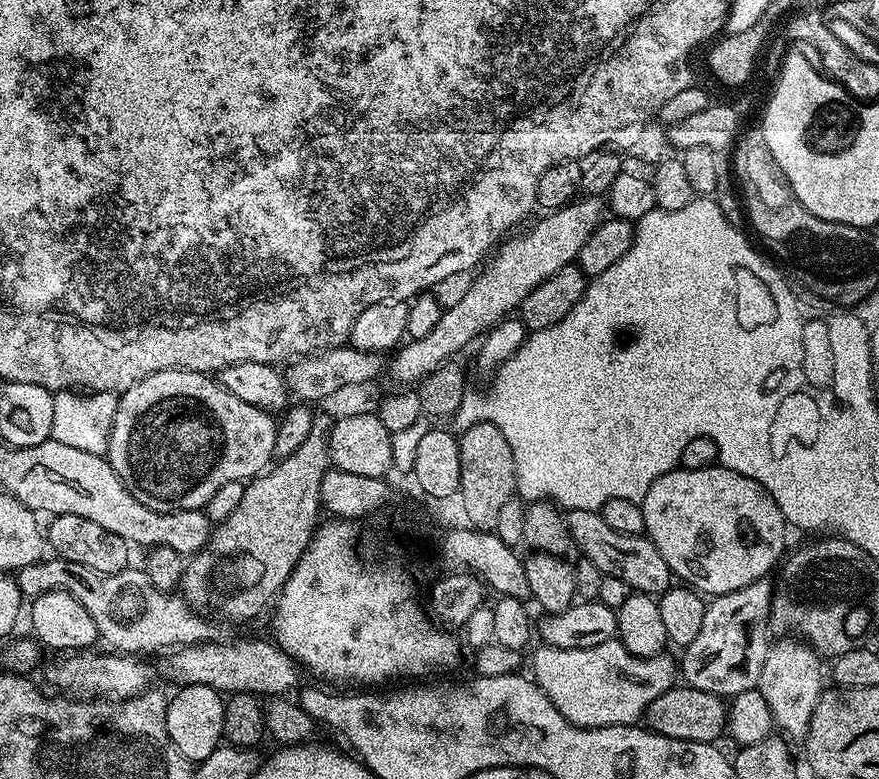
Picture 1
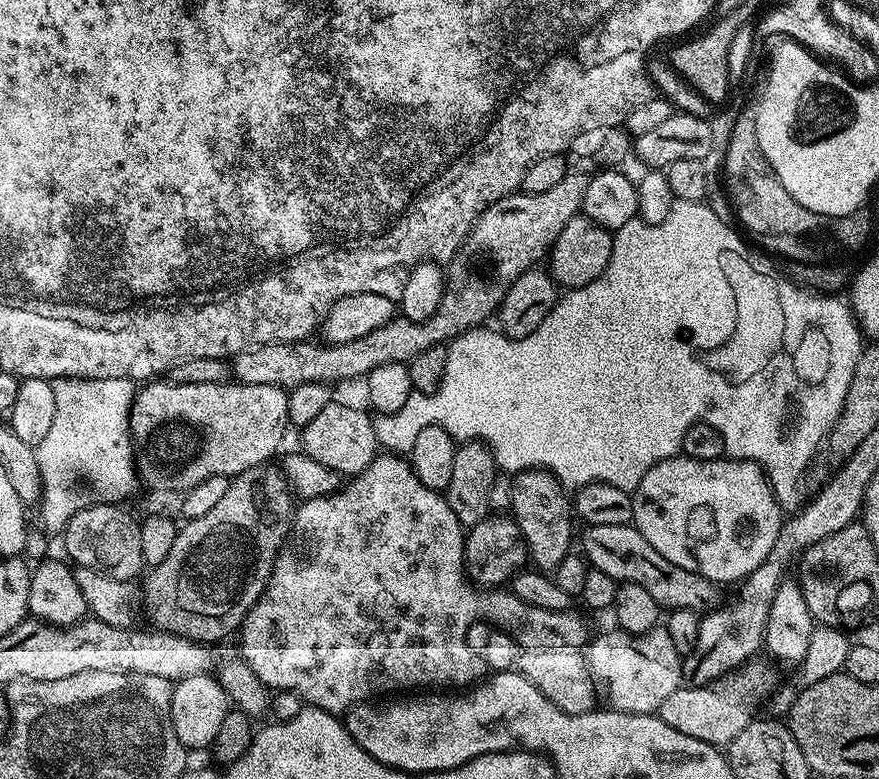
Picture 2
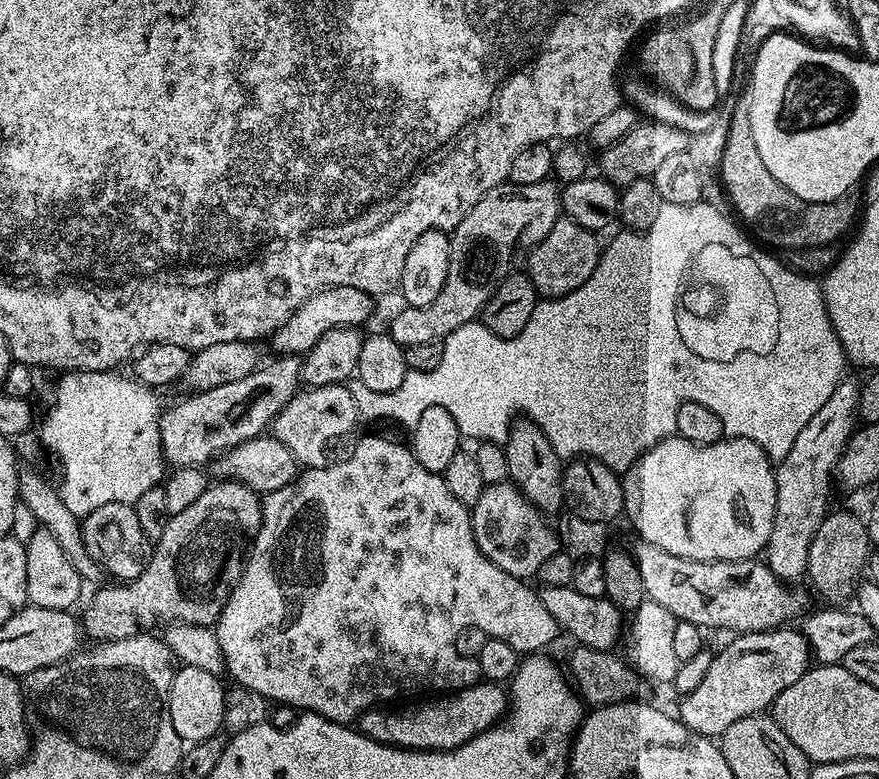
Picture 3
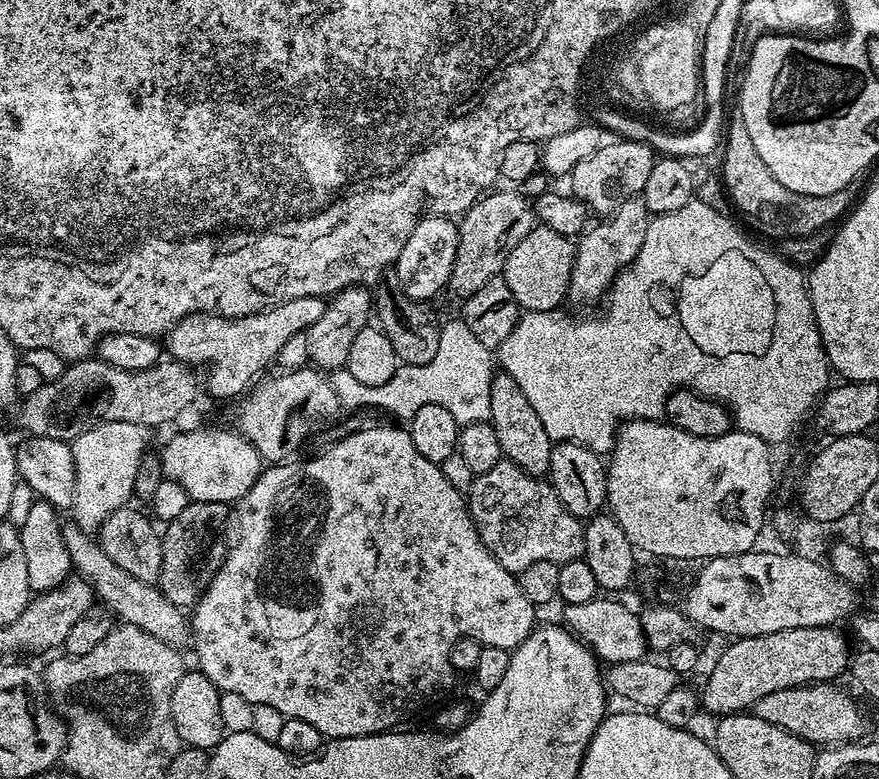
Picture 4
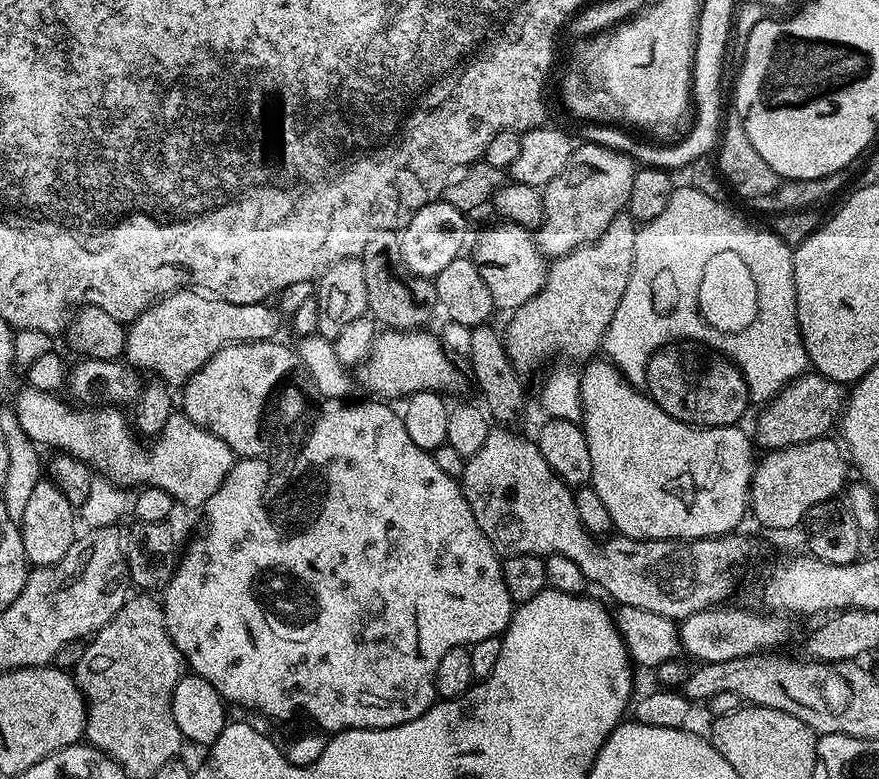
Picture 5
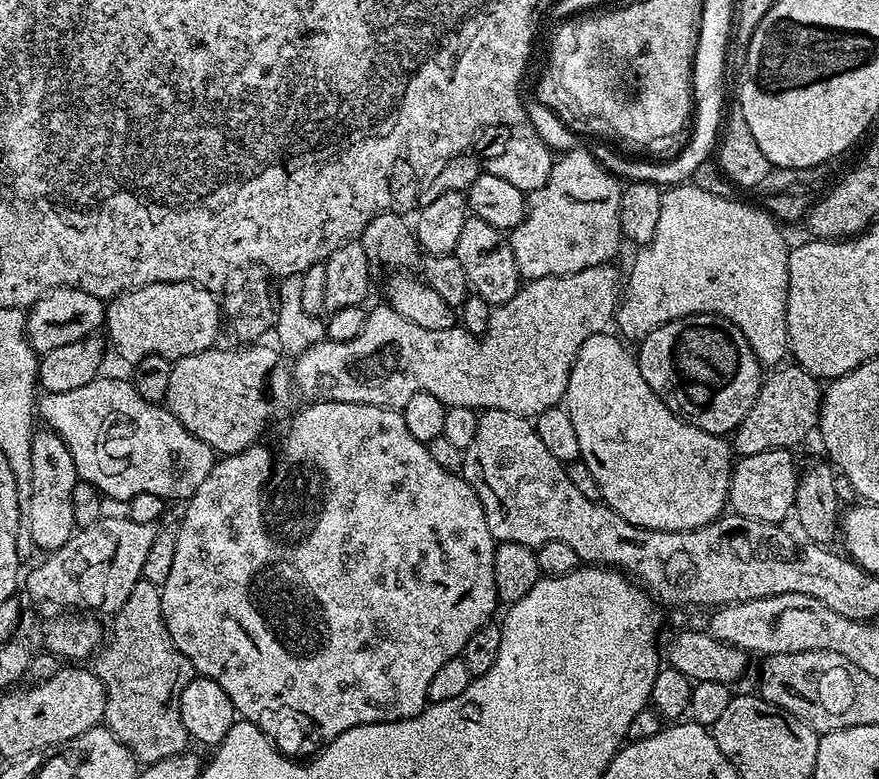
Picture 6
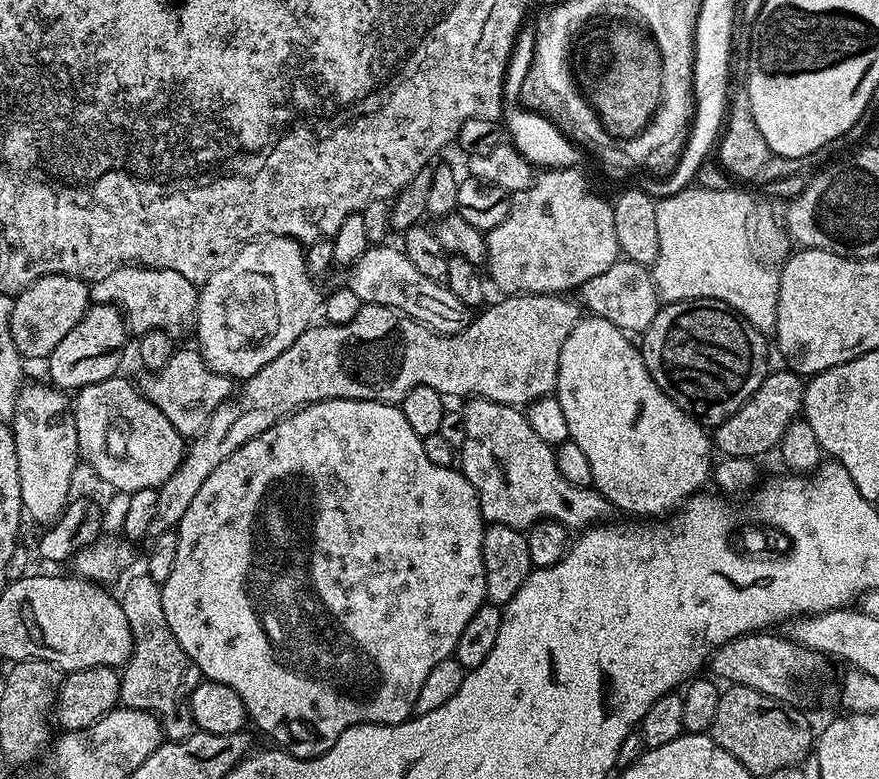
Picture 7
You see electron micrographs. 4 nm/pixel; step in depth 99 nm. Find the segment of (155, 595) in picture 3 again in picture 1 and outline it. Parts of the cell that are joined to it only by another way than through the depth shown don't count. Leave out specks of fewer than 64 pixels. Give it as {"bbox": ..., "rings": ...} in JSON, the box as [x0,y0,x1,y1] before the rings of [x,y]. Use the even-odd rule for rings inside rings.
{"bbox":[182,415,333,621],"rings":[[[313,415],[312,429],[306,440],[288,457],[273,463],[267,470],[245,483],[238,510],[234,510],[228,520],[213,527],[210,543],[204,551],[194,553],[184,565],[182,596],[193,609],[216,608],[215,615],[221,621],[252,620],[268,603],[269,607],[279,597],[280,589],[308,549],[312,534],[318,527],[316,515],[322,512],[322,478],[330,471],[328,437],[332,434],[333,423],[333,417]]]}

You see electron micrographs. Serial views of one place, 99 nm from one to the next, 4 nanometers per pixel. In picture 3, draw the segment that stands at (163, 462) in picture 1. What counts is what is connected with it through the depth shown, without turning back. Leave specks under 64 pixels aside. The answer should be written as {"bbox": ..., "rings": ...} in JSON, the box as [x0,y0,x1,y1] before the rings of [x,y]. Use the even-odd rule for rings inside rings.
{"bbox":[160,354,301,469],"rings":[[[280,354],[277,360],[270,364],[265,363],[245,378],[238,382],[226,382],[226,386],[214,386],[214,390],[195,392],[188,394],[185,400],[177,402],[173,408],[165,407],[160,416],[161,450],[164,459],[173,469],[177,468],[199,468],[208,466],[208,463],[236,448],[247,440],[253,440],[256,436],[265,435],[269,431],[272,420],[301,391],[300,356]]]}

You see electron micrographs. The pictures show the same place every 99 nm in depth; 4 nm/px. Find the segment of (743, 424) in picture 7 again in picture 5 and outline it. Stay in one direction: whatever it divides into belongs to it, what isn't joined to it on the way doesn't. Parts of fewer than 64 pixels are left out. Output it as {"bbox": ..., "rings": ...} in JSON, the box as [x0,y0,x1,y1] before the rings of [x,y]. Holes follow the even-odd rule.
{"bbox":[754,370,846,450],"rings":[[[809,370],[798,379],[785,384],[784,389],[775,398],[767,401],[761,407],[764,409],[761,410],[760,417],[756,420],[756,436],[754,432],[755,443],[759,447],[761,444],[764,450],[775,450],[777,448],[789,448],[790,446],[798,446],[799,444],[808,444],[812,440],[827,437],[831,433],[828,431],[831,428],[833,431],[834,425],[837,423],[845,399],[846,392],[841,385],[836,384],[832,380],[827,380],[825,376],[819,375],[815,371]]]}

